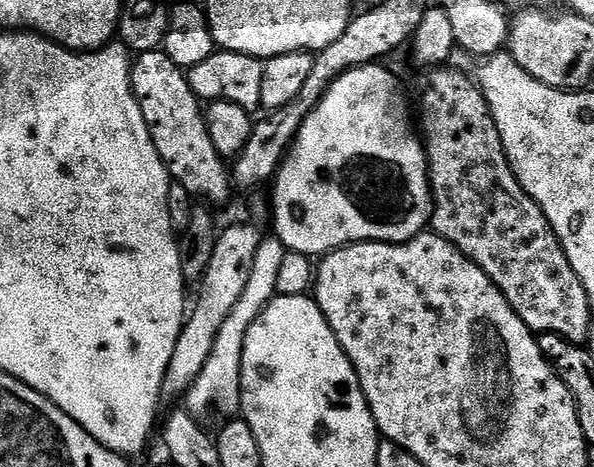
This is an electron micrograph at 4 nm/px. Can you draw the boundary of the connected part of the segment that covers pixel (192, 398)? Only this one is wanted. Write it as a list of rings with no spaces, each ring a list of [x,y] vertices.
[[[266,237],[260,246],[257,247],[256,257],[253,261],[252,272],[248,277],[248,284],[244,289],[240,301],[236,303],[228,319],[224,321],[212,347],[212,353],[205,362],[205,367],[201,369],[197,381],[190,387],[184,397],[185,408],[195,417],[218,409],[234,415],[241,408],[241,385],[240,373],[242,372],[244,337],[254,323],[256,317],[266,308],[267,304],[275,298],[277,291],[276,280],[277,270],[280,269],[281,262],[284,261],[287,250],[282,242],[276,237]]]

